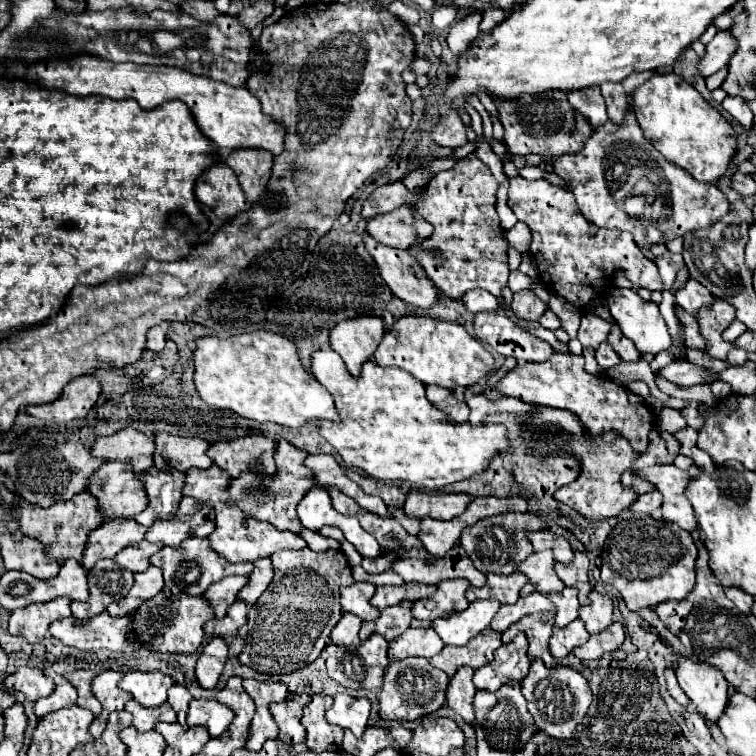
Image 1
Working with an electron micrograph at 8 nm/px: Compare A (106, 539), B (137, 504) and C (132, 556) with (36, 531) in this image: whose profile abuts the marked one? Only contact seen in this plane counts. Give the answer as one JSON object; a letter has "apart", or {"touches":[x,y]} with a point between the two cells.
{"A":{"touches":[88,537]},"B":{"touches":[97,503]},"C":"apart"}

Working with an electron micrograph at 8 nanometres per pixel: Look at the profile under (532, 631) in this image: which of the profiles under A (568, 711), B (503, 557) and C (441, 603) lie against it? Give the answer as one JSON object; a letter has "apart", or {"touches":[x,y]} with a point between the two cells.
{"A":{"touches":[544,663]},"B":"apart","C":"apart"}

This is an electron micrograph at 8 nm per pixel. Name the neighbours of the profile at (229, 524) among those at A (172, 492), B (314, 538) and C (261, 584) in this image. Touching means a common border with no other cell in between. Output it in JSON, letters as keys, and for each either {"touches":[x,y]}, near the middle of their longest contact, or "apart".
{"A":"apart","B":{"touches":[303,539]},"C":{"touches":[261,558]}}

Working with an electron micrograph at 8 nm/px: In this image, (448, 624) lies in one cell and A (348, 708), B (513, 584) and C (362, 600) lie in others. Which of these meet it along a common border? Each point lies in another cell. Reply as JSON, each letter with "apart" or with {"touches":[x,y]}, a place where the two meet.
{"A":"apart","B":{"touches":[487,598]},"C":"apart"}

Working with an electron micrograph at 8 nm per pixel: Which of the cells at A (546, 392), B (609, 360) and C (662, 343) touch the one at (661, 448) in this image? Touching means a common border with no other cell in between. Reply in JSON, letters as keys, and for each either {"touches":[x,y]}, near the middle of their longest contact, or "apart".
{"A":{"touches":[647,442]},"B":"apart","C":"apart"}

